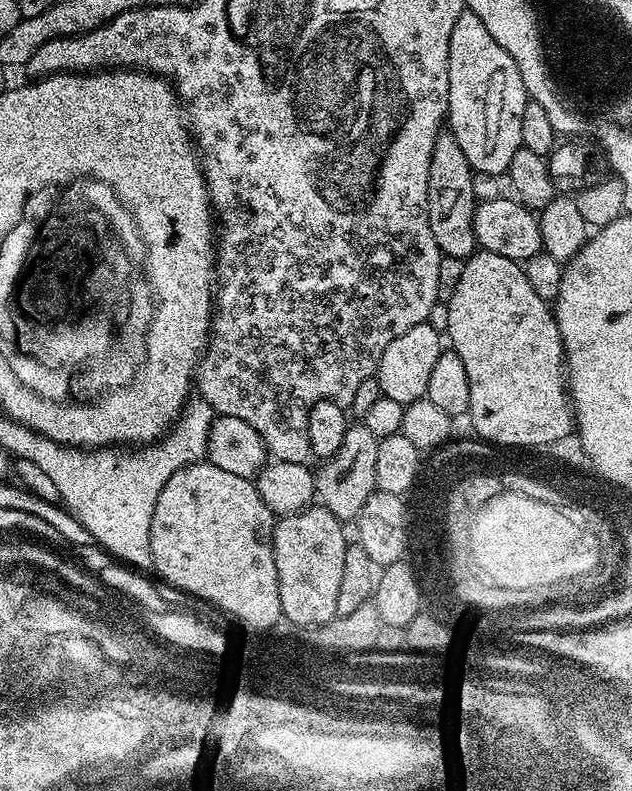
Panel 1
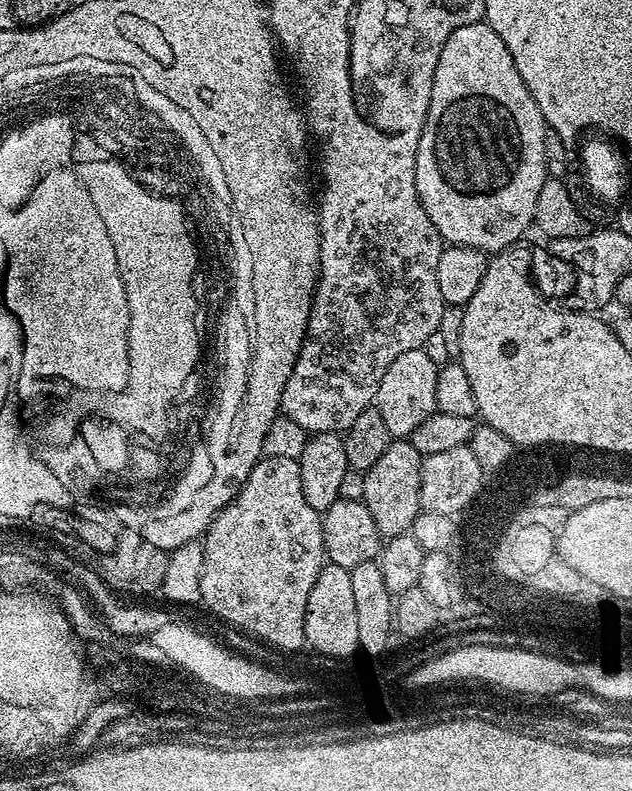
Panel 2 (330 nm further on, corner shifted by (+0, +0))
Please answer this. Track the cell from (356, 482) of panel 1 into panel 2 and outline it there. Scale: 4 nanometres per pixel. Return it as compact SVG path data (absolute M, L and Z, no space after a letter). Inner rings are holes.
M396 438L386 454L382 454L382 458L378 458L378 462L374 462L374 466L370 466L370 470L364 473L366 494L362 503L370 510L370 518L374 518L381 537L405 535L411 529L416 516L421 513L421 459L418 450L414 450L411 439Z

